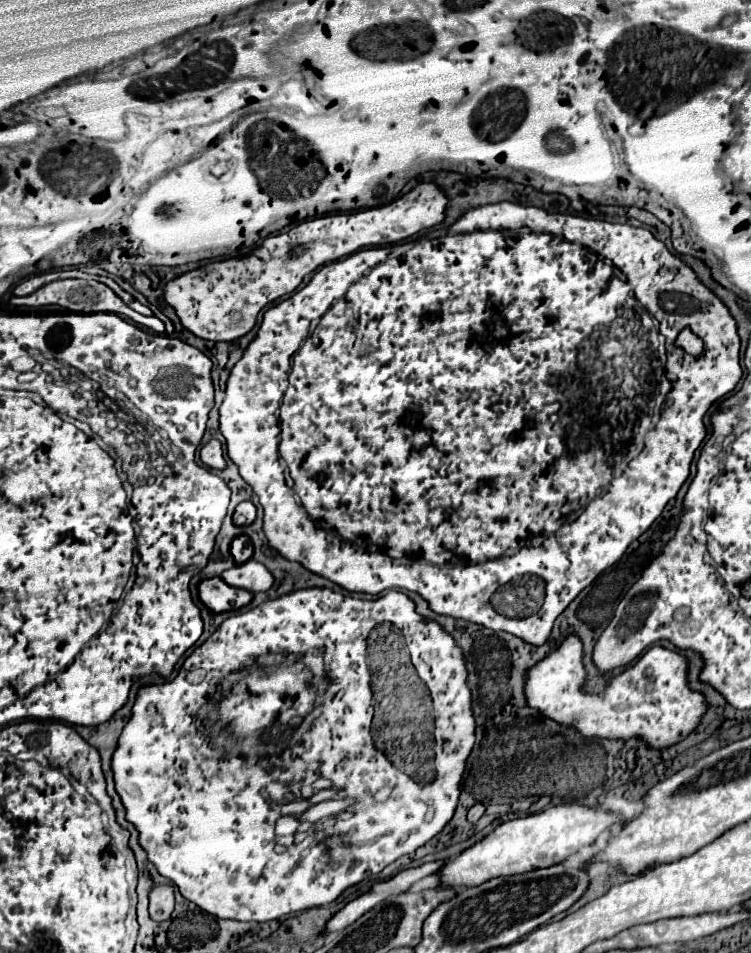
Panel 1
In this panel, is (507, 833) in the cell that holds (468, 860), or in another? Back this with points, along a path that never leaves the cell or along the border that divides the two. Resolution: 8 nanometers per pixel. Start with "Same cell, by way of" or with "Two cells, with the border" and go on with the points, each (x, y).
Same cell, by way of (485, 854)

